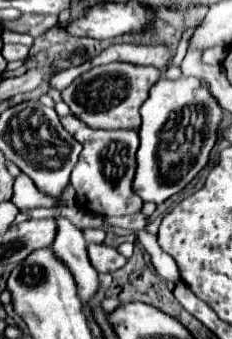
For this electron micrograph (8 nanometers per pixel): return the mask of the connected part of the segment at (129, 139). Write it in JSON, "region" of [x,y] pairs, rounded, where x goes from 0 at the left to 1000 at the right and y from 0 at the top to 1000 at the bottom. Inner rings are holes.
{"region":[[[319,339],[267,345],[267,369],[284,369],[284,381],[302,381],[302,398],[319,398],[328,416],[362,428],[345,451],[345,475],[310,504],[310,552],[328,558],[328,599],[448,640],[595,628],[612,617],[612,587],[569,563],[569,528],[586,504],[595,386],[397,381]]]}

